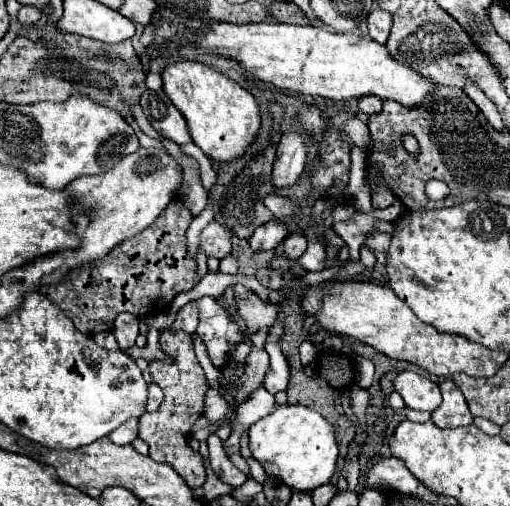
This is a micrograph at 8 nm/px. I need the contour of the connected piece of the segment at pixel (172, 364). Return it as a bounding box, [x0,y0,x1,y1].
[139,329,209,489]

